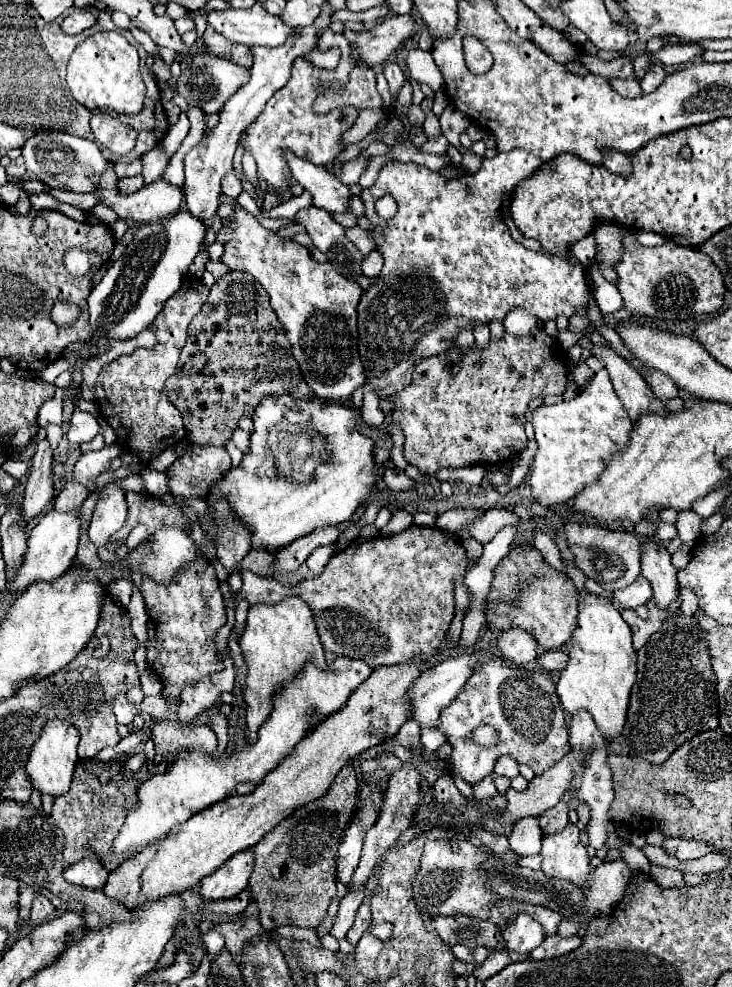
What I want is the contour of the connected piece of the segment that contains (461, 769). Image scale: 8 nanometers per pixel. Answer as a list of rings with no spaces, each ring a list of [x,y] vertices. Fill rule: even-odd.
[[[490,656],[488,662],[472,674],[472,682],[468,682],[456,700],[442,710],[438,730],[452,746],[452,756],[448,760],[450,772],[468,784],[476,784],[486,774],[492,774],[496,760],[504,754],[512,756],[518,764],[530,766],[536,776],[544,774],[568,754],[568,728],[552,674],[542,668],[532,668],[532,664],[526,668],[512,668],[500,656]],[[478,724],[496,726],[500,730],[500,746],[494,746],[494,750],[472,746],[472,730]]]

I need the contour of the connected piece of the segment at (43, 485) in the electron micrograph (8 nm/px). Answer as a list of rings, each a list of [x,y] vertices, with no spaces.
[[[38,442],[36,454],[32,456],[32,468],[28,474],[28,482],[24,488],[24,502],[22,502],[22,518],[20,524],[42,514],[48,502],[54,496],[52,486],[52,450],[48,442]]]

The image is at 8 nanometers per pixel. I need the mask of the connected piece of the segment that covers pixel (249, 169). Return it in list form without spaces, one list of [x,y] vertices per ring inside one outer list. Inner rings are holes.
[[[245,151],[242,158],[242,167],[249,182],[253,186],[258,185],[258,179],[256,177],[257,166],[255,160],[249,151]]]

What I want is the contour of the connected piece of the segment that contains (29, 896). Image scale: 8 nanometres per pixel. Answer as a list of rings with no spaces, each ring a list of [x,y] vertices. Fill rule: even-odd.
[[[26,888],[26,890],[22,890],[20,892],[20,916],[26,920],[26,918],[30,918],[30,906],[32,906],[32,900],[38,896],[38,892],[36,890],[32,890],[32,888]]]

